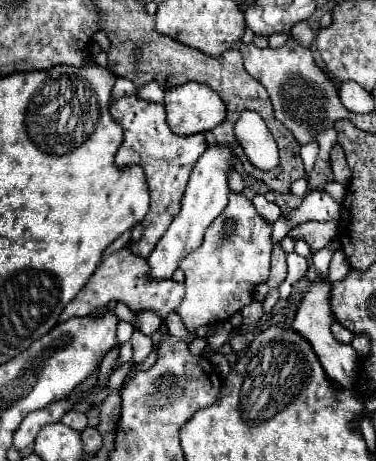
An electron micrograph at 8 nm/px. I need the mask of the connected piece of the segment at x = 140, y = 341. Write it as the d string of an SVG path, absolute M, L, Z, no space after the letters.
M135 332L133 338L131 338L131 344L133 344L133 362L135 364L141 364L149 352L153 350L153 344L151 344L151 338L141 334L141 332Z

